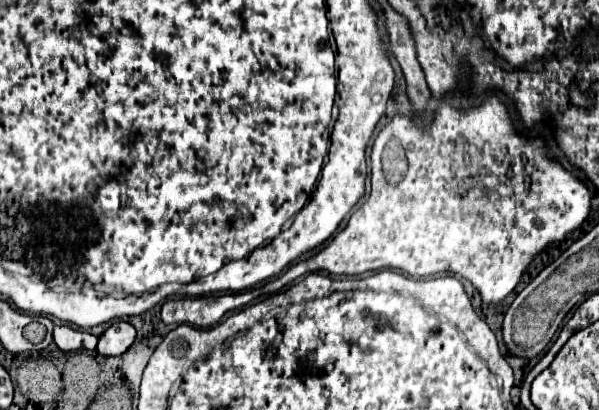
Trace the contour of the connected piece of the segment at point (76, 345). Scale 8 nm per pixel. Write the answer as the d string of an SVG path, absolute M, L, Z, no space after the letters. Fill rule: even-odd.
M56 326L54 328L54 342L64 352L74 352L82 348L82 330L76 330L72 326Z

